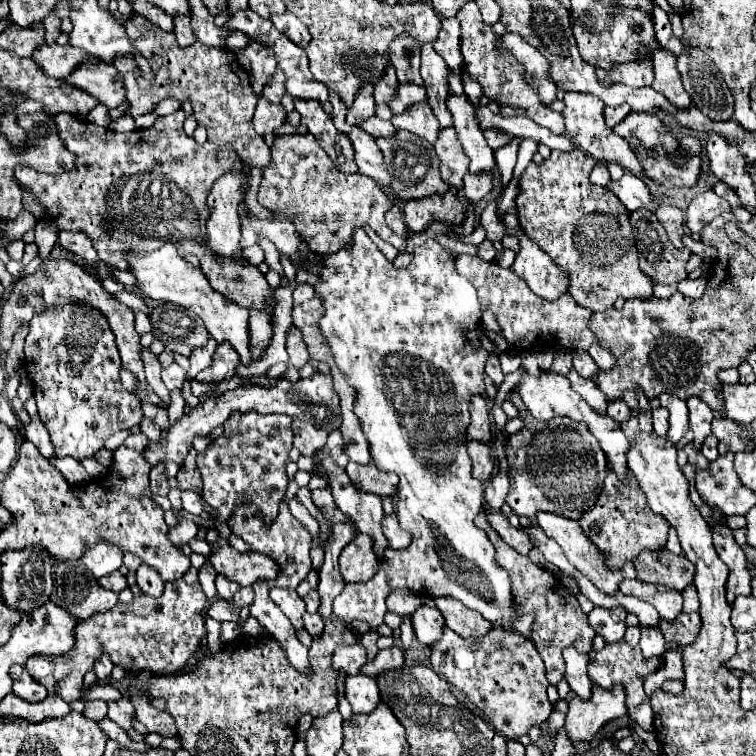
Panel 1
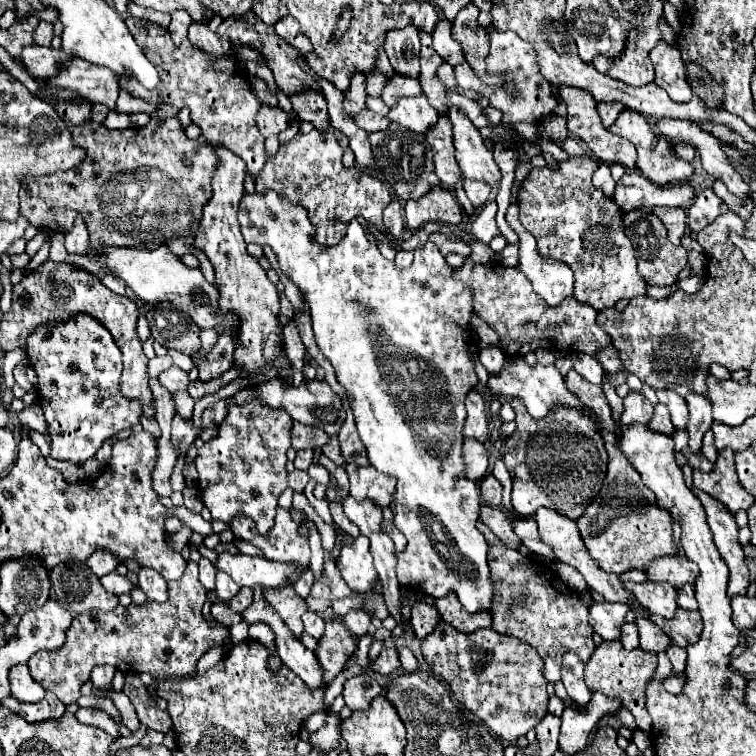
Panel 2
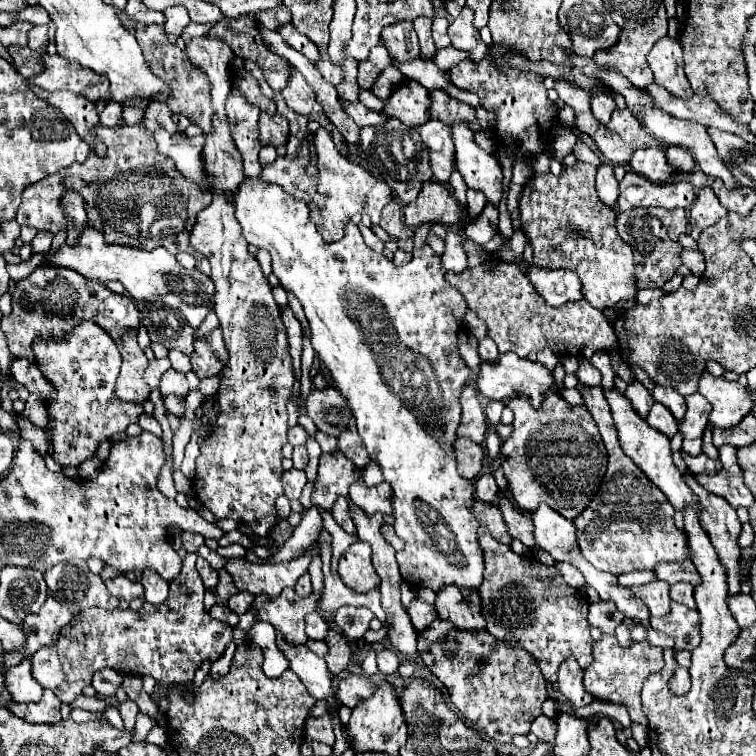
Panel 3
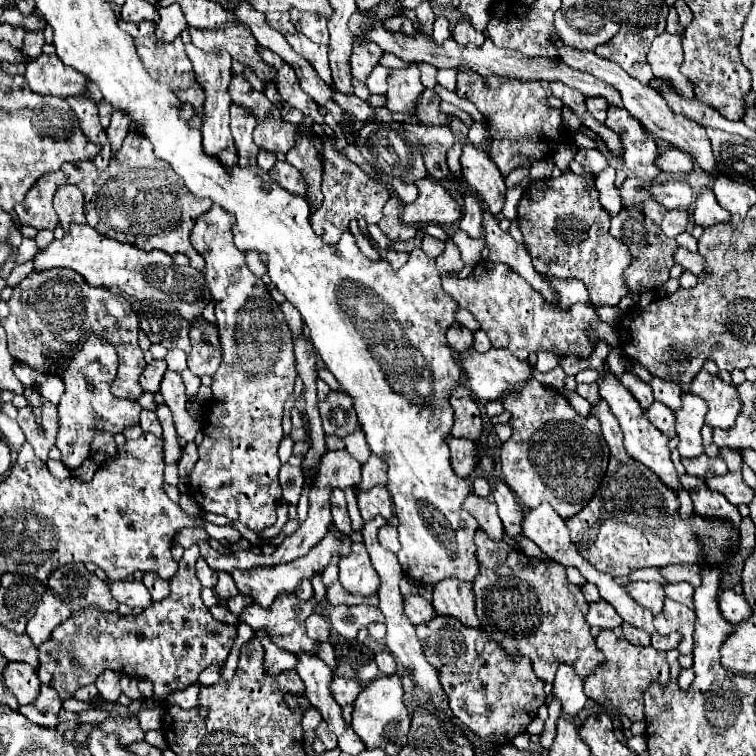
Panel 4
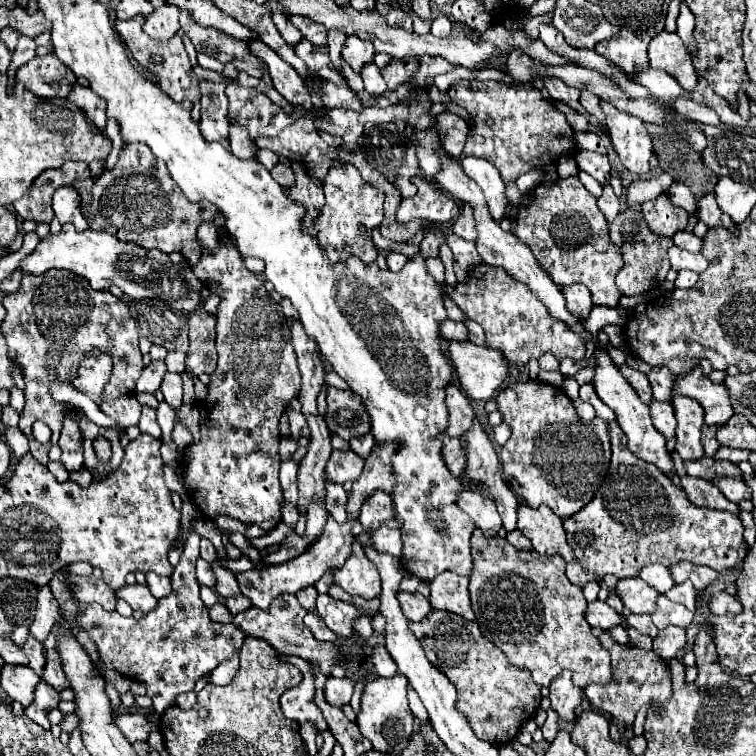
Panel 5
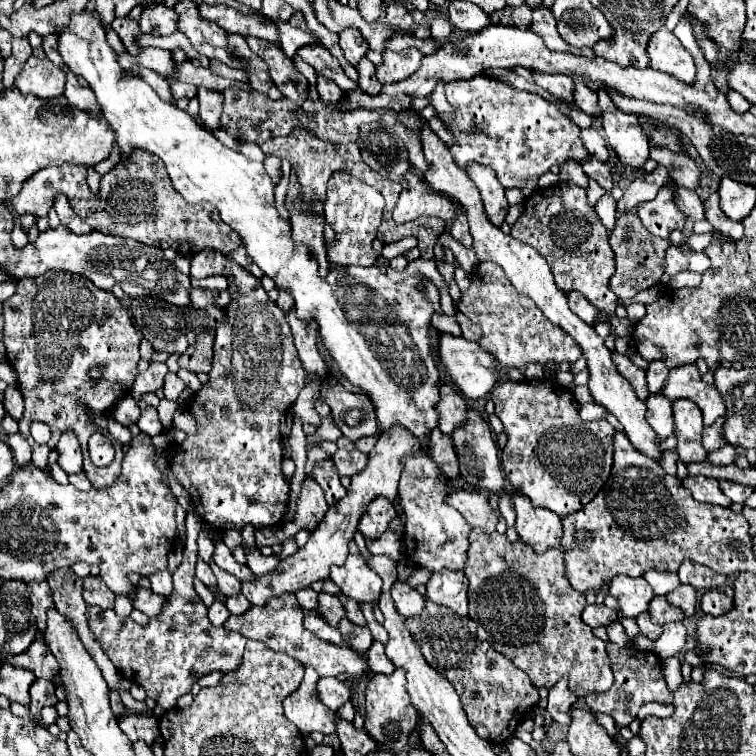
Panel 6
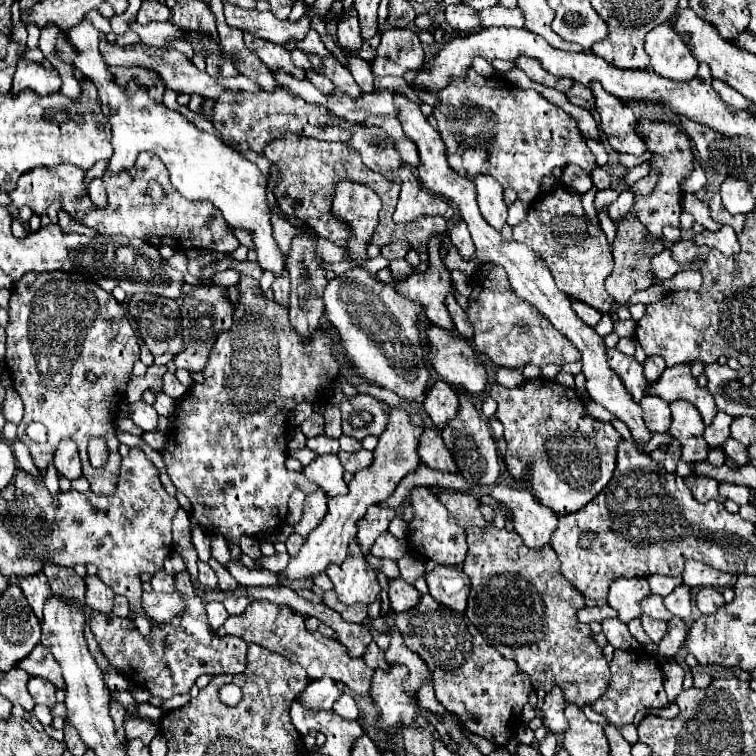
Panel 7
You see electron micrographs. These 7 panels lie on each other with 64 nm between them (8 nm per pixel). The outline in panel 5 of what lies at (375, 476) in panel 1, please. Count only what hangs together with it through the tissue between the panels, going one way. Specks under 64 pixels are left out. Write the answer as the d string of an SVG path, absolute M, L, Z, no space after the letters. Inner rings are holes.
M376 490L364 500L358 520L364 526L364 530L376 530L380 524L384 524L390 518L394 518L392 496L382 490Z

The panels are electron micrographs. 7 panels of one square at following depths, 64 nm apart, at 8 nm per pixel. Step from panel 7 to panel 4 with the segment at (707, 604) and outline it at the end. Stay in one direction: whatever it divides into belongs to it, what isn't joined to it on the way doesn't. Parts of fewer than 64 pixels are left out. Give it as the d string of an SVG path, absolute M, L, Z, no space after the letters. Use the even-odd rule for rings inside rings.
M726 588L720 596L720 610L726 614L726 620L732 624L746 622L752 616L750 604L746 604L746 598L742 594L736 594L732 588Z

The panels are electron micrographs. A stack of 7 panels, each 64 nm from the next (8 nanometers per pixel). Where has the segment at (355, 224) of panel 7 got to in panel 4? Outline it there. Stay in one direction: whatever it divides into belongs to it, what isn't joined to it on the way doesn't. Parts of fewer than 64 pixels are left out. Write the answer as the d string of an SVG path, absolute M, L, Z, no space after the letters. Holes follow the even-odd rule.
M322 136L322 206L312 210L310 222L314 226L314 232L326 242L326 244L336 244L342 236L344 224L348 228L350 220L354 218L364 218L367 223L378 224L383 217L383 207L386 200L390 198L390 190L380 184L378 180L368 178L354 162L350 162L342 152L334 148L328 136Z

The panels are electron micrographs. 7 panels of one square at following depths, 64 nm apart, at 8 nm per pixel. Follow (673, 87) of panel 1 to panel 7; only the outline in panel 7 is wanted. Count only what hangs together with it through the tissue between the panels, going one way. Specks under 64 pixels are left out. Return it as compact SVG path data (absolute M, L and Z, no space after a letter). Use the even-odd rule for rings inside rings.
M660 24L650 32L650 36L646 36L646 52L650 56L652 70L660 76L680 82L688 82L696 76L696 58L668 24Z

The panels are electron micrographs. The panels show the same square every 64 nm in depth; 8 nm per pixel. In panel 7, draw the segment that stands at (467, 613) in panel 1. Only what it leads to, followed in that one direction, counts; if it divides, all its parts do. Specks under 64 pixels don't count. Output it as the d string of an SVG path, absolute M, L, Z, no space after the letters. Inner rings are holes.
M436 566L432 572L426 574L426 584L436 602L440 602L456 612L466 610L470 580L464 572L452 570L446 566Z

